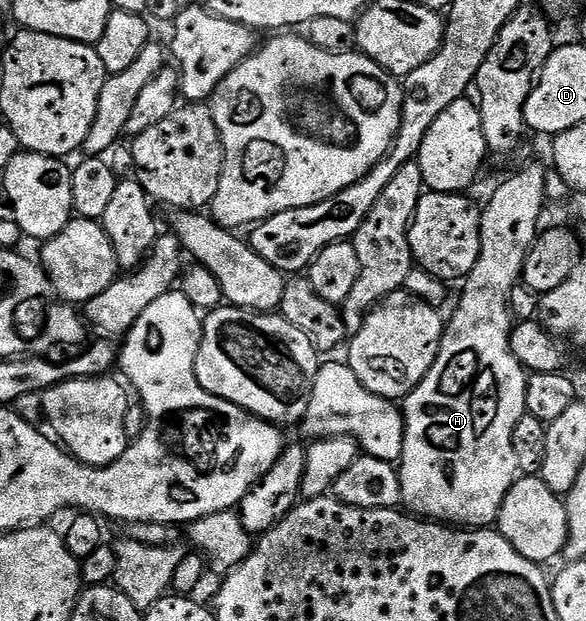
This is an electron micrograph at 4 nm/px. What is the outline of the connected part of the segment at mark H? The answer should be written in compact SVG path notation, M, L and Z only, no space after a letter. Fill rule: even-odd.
M527 165L524 169L513 174L508 181L503 181L495 189L495 194L484 204L481 209L481 251L473 271L462 282L463 294L459 297L459 310L446 322L443 330L443 342L439 348L437 359L433 363L431 370L421 379L421 383L402 402L401 412L403 423L407 434L403 444L403 456L401 464L398 466L399 478L401 479L401 491L403 492L402 504L406 506L412 514L423 519L430 519L436 523L446 523L451 527L466 527L468 530L491 527L498 522L499 509L503 506L503 500L509 490L515 486L517 478L520 476L517 467L517 455L513 455L513 427L517 427L517 419L521 419L527 412L525 403L525 387L529 376L528 370L513 355L511 350L511 330L513 328L513 314L511 308L511 292L515 285L520 284L527 268L527 256L531 250L532 243L541 232L539 216L543 213L543 204L548 204L549 198L546 191L546 175L548 170L539 165Z

